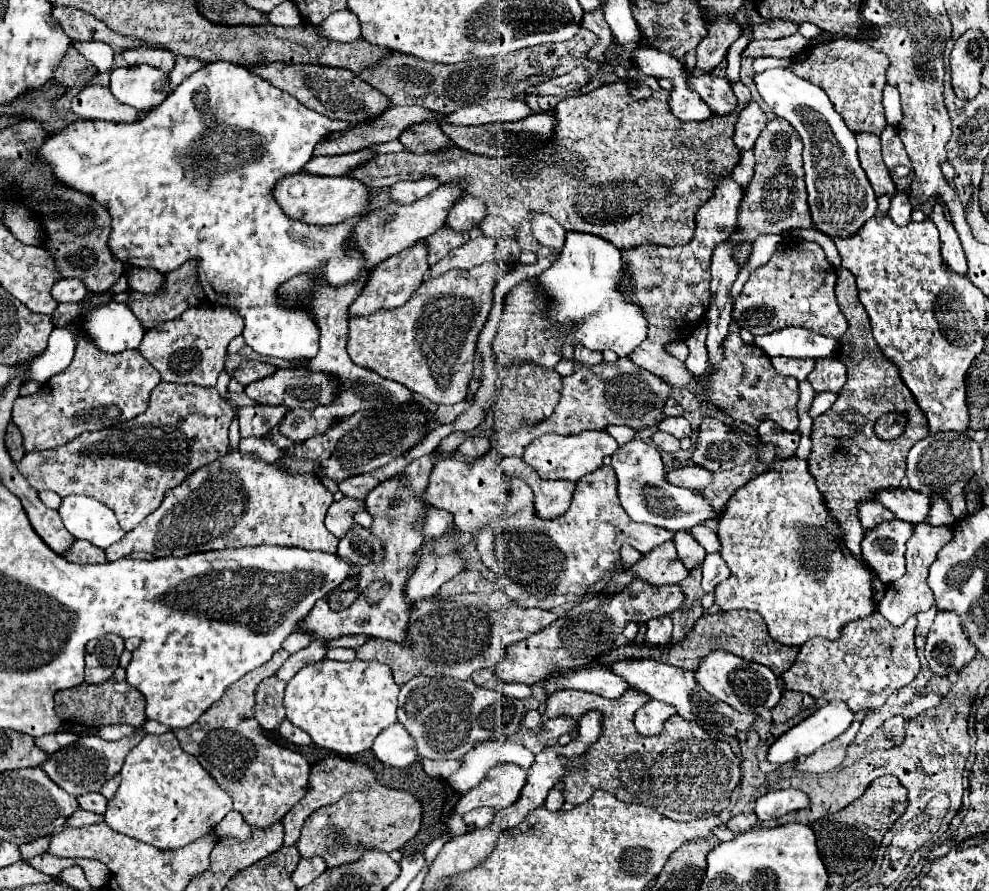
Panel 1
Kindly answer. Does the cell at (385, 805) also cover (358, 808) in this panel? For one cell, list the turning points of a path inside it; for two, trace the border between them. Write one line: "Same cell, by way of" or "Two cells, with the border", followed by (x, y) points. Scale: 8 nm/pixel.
Same cell, by way of (372, 808)

